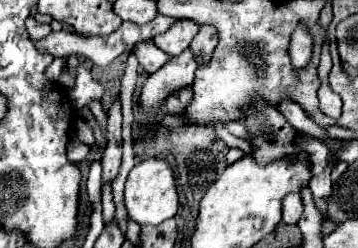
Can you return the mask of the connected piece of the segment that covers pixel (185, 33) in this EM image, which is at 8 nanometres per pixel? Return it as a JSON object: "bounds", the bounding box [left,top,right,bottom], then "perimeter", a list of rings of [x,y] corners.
{"bounds":[153,18,199,56],"perimeter":[[[181,18],[175,22],[175,26],[171,26],[167,32],[163,34],[157,34],[153,38],[153,42],[167,54],[171,56],[177,56],[181,54],[185,48],[189,48],[191,44],[191,38],[197,34],[199,30],[199,24],[197,22],[191,22],[187,18]]]}

